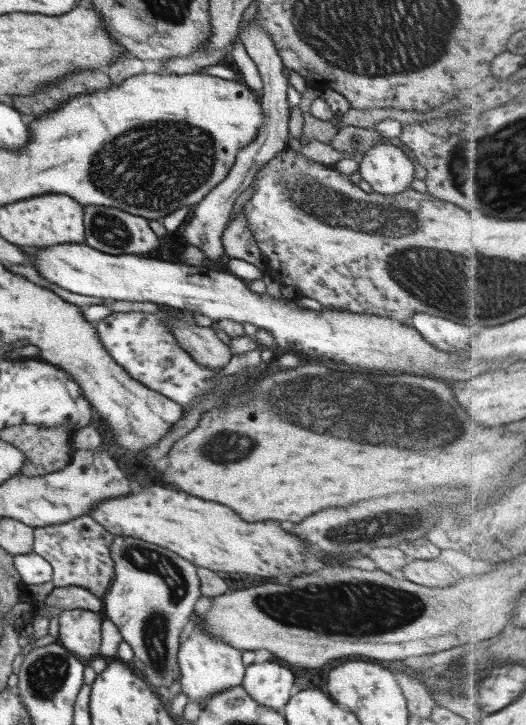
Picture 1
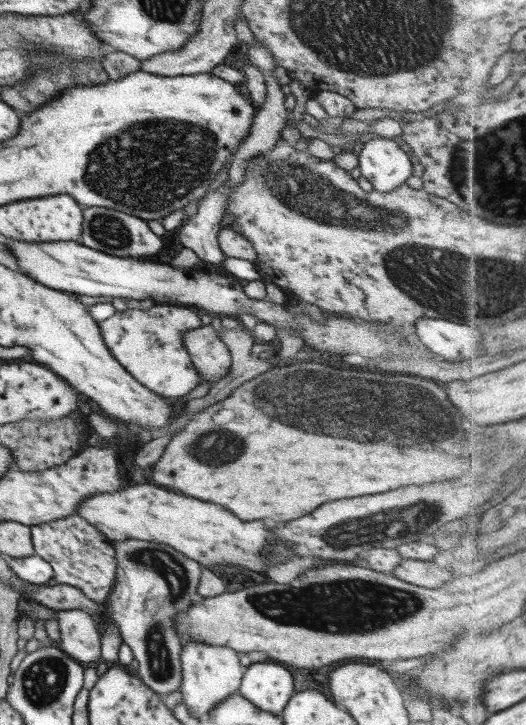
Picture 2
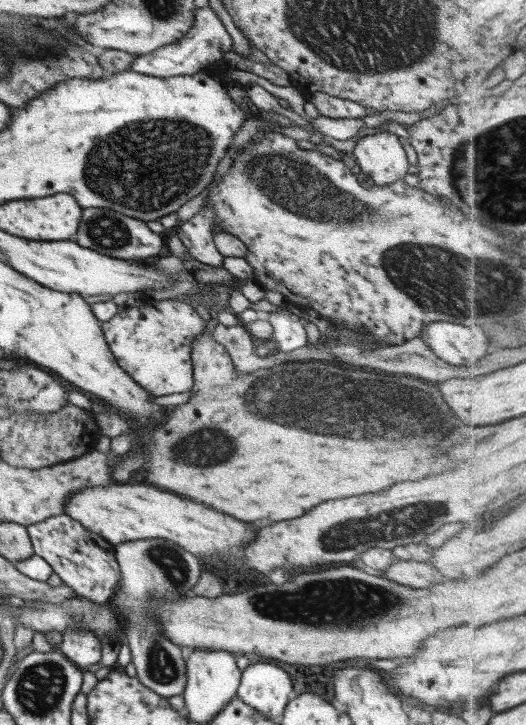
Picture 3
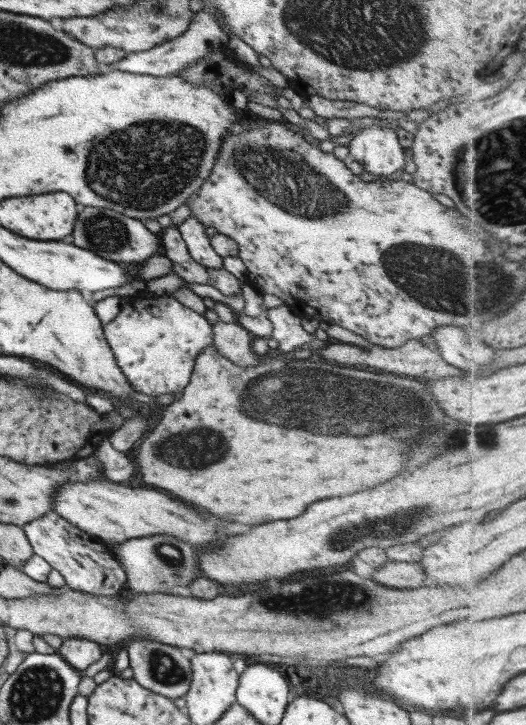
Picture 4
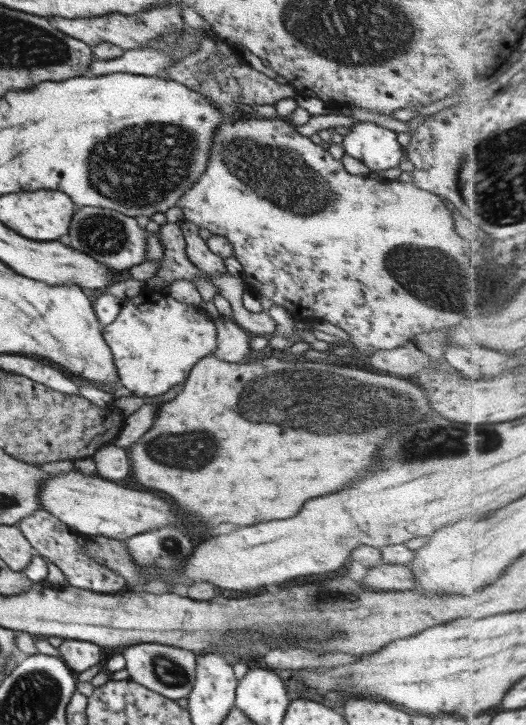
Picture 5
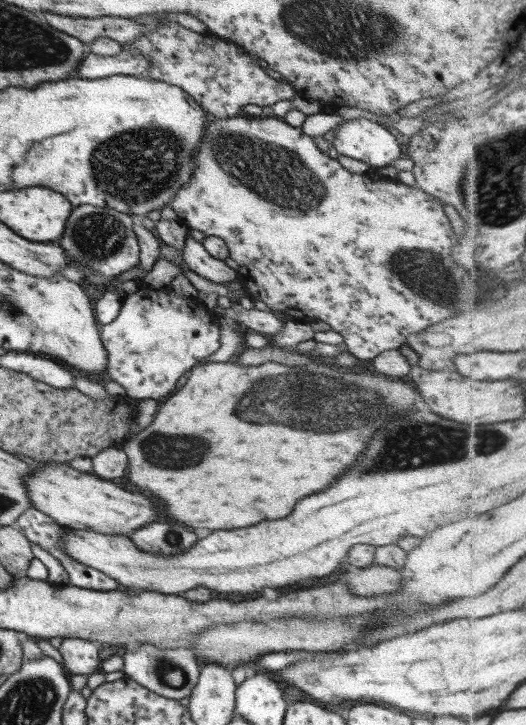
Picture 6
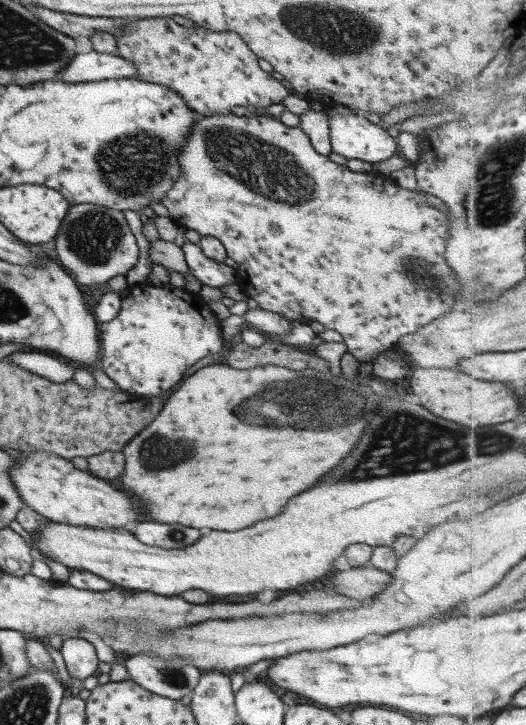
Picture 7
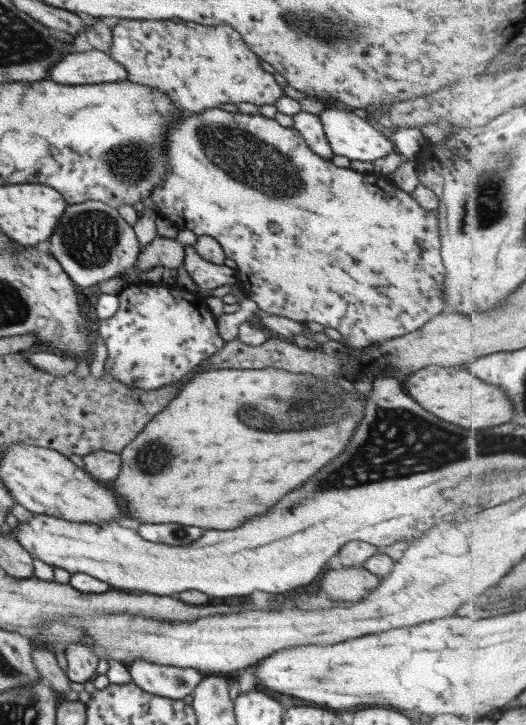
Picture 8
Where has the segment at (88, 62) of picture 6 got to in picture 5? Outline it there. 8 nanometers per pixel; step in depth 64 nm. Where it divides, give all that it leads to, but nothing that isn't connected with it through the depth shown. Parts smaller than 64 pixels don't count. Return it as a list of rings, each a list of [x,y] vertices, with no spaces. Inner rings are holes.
[[[125,49],[122,57],[108,61],[92,60],[88,76],[106,76],[116,72],[158,77],[160,71],[172,65],[172,58],[158,49]]]

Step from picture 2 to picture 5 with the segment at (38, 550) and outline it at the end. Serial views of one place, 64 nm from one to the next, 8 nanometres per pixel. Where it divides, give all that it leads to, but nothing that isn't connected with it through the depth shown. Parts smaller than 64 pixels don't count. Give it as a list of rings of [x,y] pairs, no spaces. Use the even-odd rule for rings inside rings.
[[[41,508],[27,518],[23,518],[17,525],[32,548],[35,548],[36,554],[39,557],[46,557],[62,570],[66,577],[65,582],[69,586],[98,593],[113,594],[119,593],[128,585],[121,574],[114,572],[110,567],[100,566],[98,562],[94,562],[90,556],[86,556],[82,552],[84,543],[88,541],[86,535],[62,524],[59,518],[51,515],[47,510]]]

